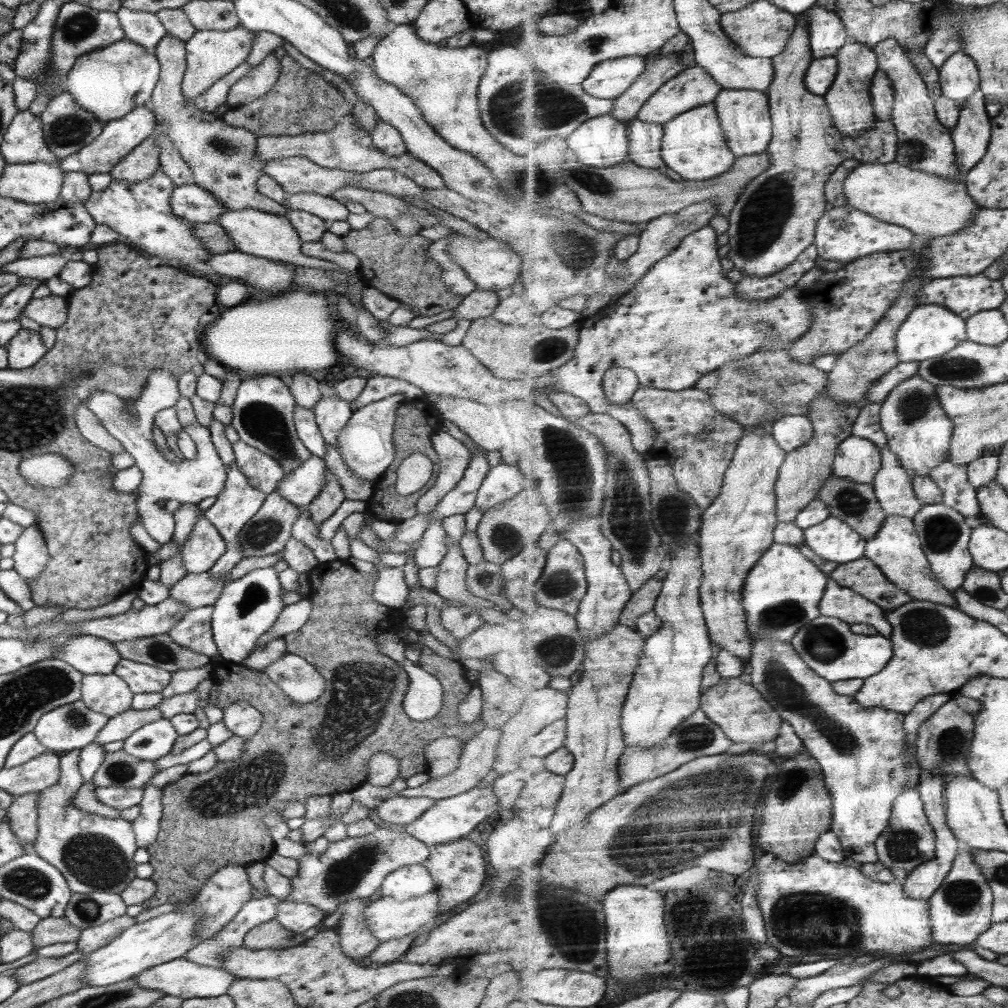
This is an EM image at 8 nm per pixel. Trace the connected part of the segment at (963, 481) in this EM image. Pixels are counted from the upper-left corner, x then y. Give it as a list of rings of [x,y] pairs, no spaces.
[[[950,450],[948,460],[933,471],[932,478],[944,491],[943,502],[957,508],[972,522],[977,521],[978,516],[982,516],[982,505],[978,489],[970,484],[969,465],[956,464]]]

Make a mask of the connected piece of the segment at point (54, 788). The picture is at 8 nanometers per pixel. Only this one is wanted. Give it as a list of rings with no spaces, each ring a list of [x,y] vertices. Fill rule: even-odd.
[[[81,749],[66,751],[59,754],[60,778],[56,784],[41,790],[38,795],[38,838],[34,842],[34,851],[37,856],[46,860],[52,866],[60,869],[60,873],[66,878],[70,891],[80,894],[91,894],[95,891],[108,892],[120,895],[130,882],[137,878],[133,862],[137,848],[133,825],[128,820],[118,818],[106,818],[84,812],[75,807],[73,798],[78,789],[84,784],[79,771],[79,754]]]

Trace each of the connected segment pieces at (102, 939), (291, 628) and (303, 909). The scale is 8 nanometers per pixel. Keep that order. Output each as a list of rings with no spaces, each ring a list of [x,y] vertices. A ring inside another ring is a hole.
[[[126,914],[107,920],[98,926],[81,929],[80,938],[77,940],[78,951],[84,956],[110,944],[120,933],[137,923],[135,918]]]
[[[301,598],[294,604],[284,605],[280,616],[278,616],[278,619],[274,622],[272,628],[258,639],[257,646],[264,646],[264,644],[271,640],[296,633],[297,630],[300,630],[308,621],[311,608],[312,603],[309,598]]]
[[[282,901],[277,904],[274,920],[277,920],[286,930],[303,934],[306,930],[323,922],[326,914],[311,904]]]

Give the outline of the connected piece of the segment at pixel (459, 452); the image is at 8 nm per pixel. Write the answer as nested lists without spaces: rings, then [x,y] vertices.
[[[447,432],[432,433],[431,443],[439,456],[437,481],[416,503],[417,512],[429,517],[440,500],[456,489],[471,459],[469,448]]]

